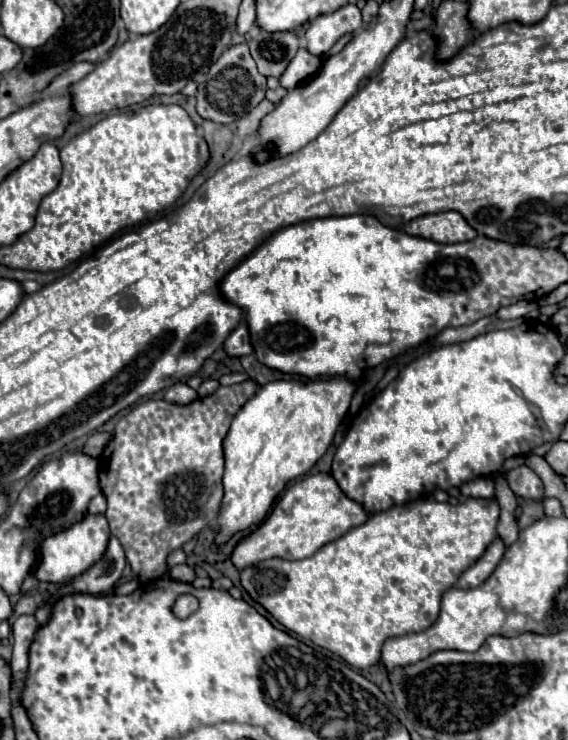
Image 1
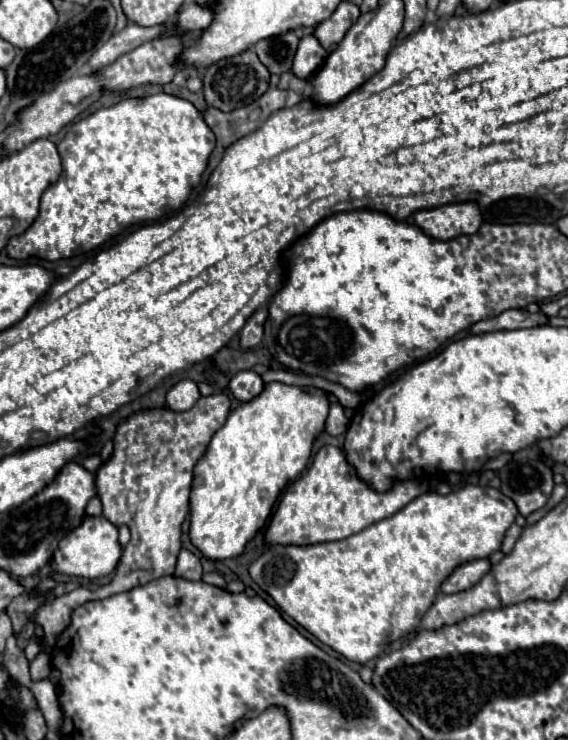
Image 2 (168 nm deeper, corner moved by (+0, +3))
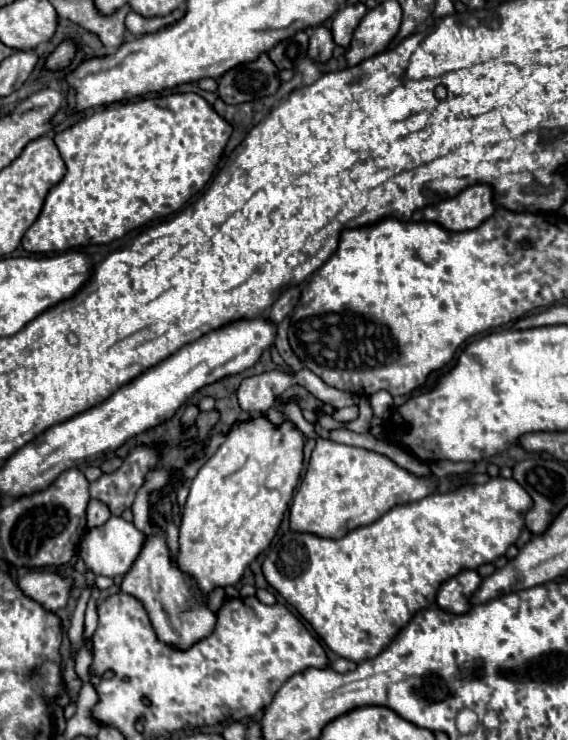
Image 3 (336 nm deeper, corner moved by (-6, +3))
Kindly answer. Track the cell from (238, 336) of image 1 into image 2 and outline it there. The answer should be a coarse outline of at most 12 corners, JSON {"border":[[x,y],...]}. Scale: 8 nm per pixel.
{"border":[[268,306],[258,308],[240,332],[242,348],[262,340]]}

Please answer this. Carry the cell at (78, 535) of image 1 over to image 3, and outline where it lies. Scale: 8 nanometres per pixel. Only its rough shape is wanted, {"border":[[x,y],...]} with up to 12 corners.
{"border":[[112,516],[78,546],[86,570],[118,578],[146,534]]}

